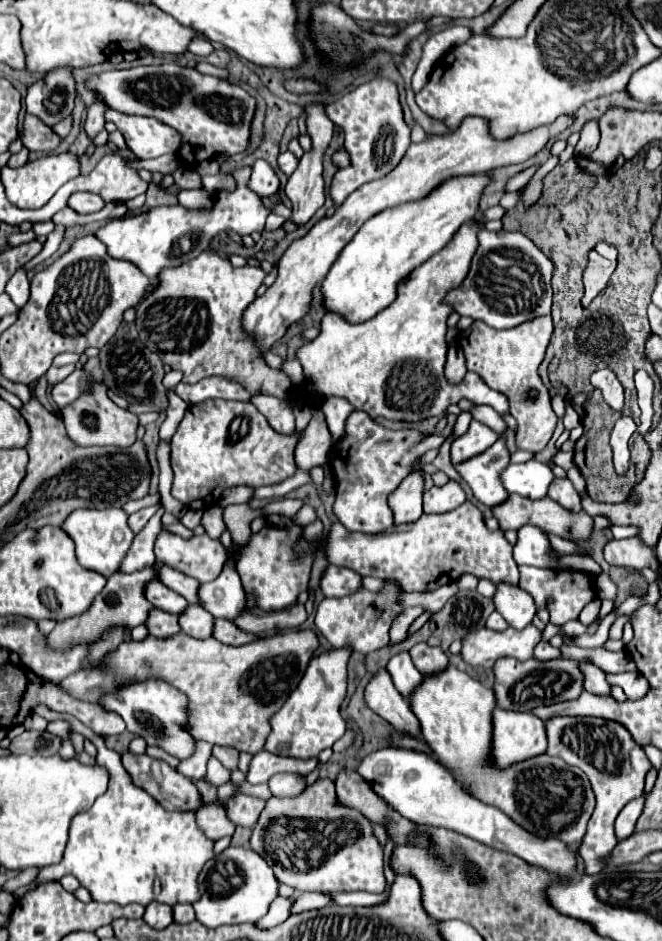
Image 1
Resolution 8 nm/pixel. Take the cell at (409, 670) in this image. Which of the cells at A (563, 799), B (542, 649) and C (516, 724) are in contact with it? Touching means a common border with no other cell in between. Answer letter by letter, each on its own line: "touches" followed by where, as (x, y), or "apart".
A: touches (417, 688)
B: apart
C: apart

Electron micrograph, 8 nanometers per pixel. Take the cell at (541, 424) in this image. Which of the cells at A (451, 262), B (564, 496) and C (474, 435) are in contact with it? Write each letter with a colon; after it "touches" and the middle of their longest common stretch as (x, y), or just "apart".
A: touches (491, 387)
B: apart
C: apart

